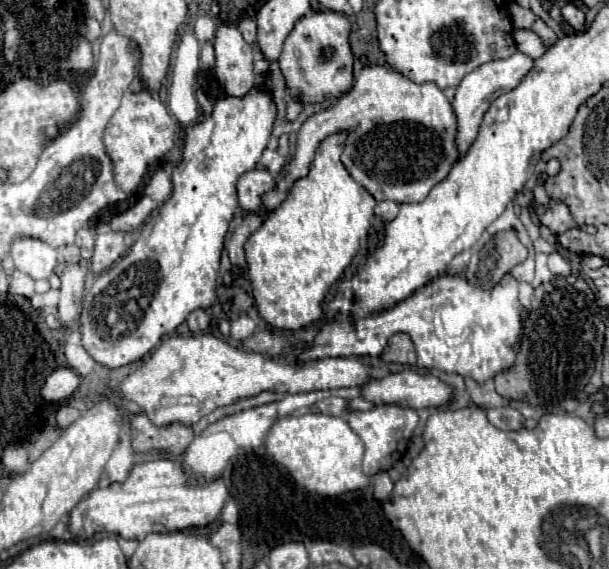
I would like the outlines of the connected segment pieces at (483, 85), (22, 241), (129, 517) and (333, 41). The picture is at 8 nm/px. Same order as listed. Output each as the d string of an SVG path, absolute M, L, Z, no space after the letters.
M517 50L507 60L503 58L503 60L487 62L479 70L471 72L469 76L465 76L461 80L461 84L457 86L457 94L453 98L453 110L457 114L457 146L459 146L461 154L465 154L469 150L469 146L473 144L473 140L479 132L479 126L483 122L483 116L491 106L491 100L513 90L517 86L517 82L521 82L521 78L525 78L525 74L529 74L531 68L533 68L533 58L529 58L527 54Z
M17 238L11 246L15 268L29 274L33 280L49 278L57 264L57 250L39 238Z
M153 460L137 464L125 482L97 488L83 498L71 510L69 530L77 540L89 540L97 532L141 540L151 532L177 532L191 526L207 526L219 516L225 500L227 488L221 478L201 484L191 480L177 462Z
M319 10L303 16L283 44L279 66L289 88L301 92L303 102L321 102L325 98L339 98L349 92L353 84L353 54L349 48L351 22L347 16Z

